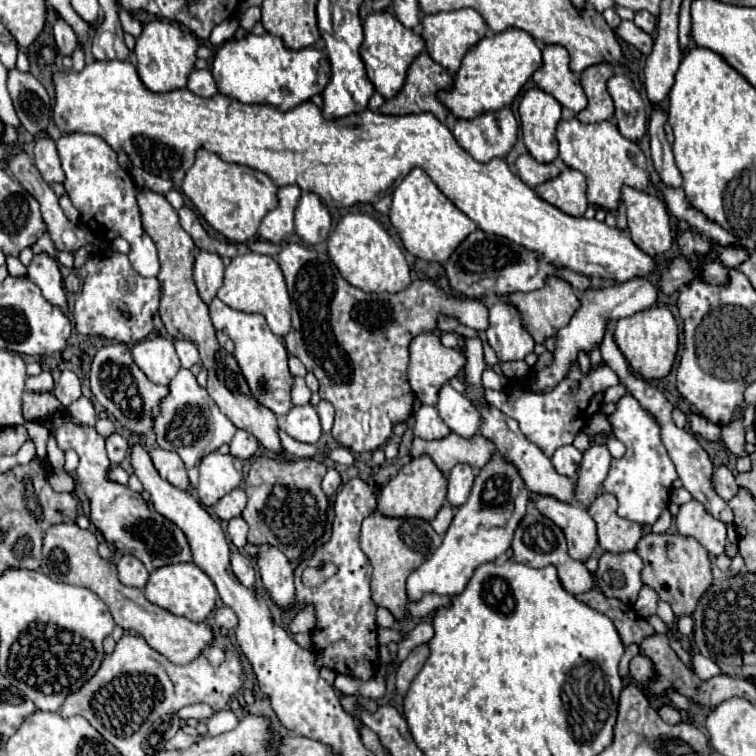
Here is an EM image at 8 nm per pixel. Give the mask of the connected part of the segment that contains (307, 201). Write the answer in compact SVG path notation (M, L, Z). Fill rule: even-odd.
M304 192L296 208L294 232L308 244L320 244L328 238L332 218L320 198L312 192Z

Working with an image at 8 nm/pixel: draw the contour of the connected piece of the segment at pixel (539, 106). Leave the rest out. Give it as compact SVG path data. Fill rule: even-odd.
M532 88L522 96L518 110L528 152L538 162L554 162L558 158L556 124L562 112L558 100L540 88Z

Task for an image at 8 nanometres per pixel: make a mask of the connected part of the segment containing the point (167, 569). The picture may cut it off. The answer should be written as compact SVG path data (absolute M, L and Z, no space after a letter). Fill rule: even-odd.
M194 562L170 564L170 566L162 566L162 568L154 570L144 588L144 594L152 604L156 604L176 616L188 618L192 622L204 622L210 616L210 612L214 610L216 598L218 598L214 582Z

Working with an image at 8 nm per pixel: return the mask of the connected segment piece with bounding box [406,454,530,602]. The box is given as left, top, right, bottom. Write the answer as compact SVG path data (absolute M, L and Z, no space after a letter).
M494 454L492 460L478 472L466 504L456 508L454 520L446 530L442 544L418 570L408 576L408 600L418 602L424 594L460 594L478 566L494 562L510 548L514 530L526 514L528 500L530 492L522 484L516 468L500 458L500 454Z

